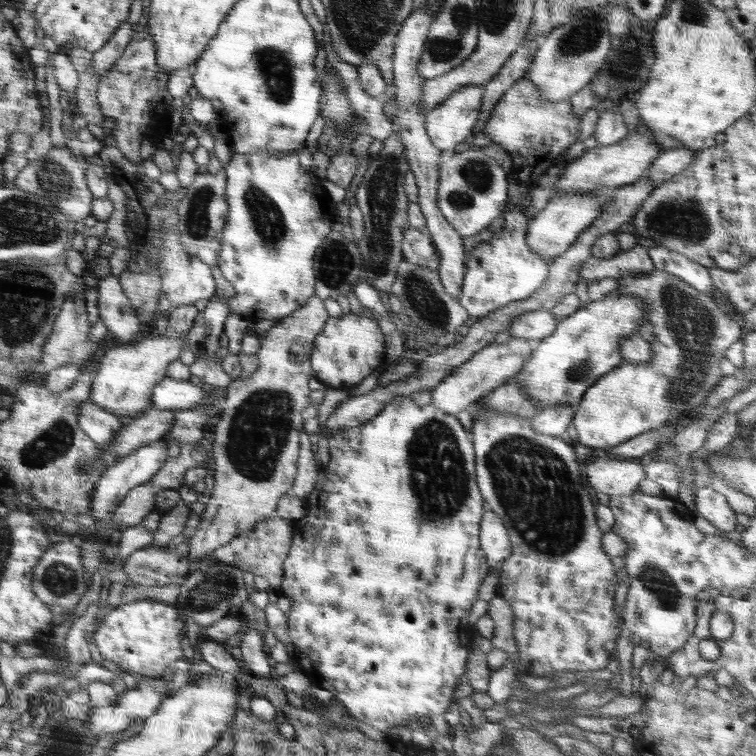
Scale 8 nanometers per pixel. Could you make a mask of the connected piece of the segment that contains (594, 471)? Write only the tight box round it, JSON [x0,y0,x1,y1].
[583,459,646,495]

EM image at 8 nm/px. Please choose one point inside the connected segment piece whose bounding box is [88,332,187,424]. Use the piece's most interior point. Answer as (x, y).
(123, 384)

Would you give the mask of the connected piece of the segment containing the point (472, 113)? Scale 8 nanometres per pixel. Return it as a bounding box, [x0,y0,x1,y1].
[424,84,485,153]

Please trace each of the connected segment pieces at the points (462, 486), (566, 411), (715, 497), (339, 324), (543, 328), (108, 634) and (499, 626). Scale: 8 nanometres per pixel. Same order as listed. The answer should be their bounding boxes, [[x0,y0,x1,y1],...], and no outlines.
[[279,395,490,733],[530,404,575,437],[695,486,737,533],[311,308,386,391],[510,310,557,340],[95,599,186,677],[487,596,517,654]]

